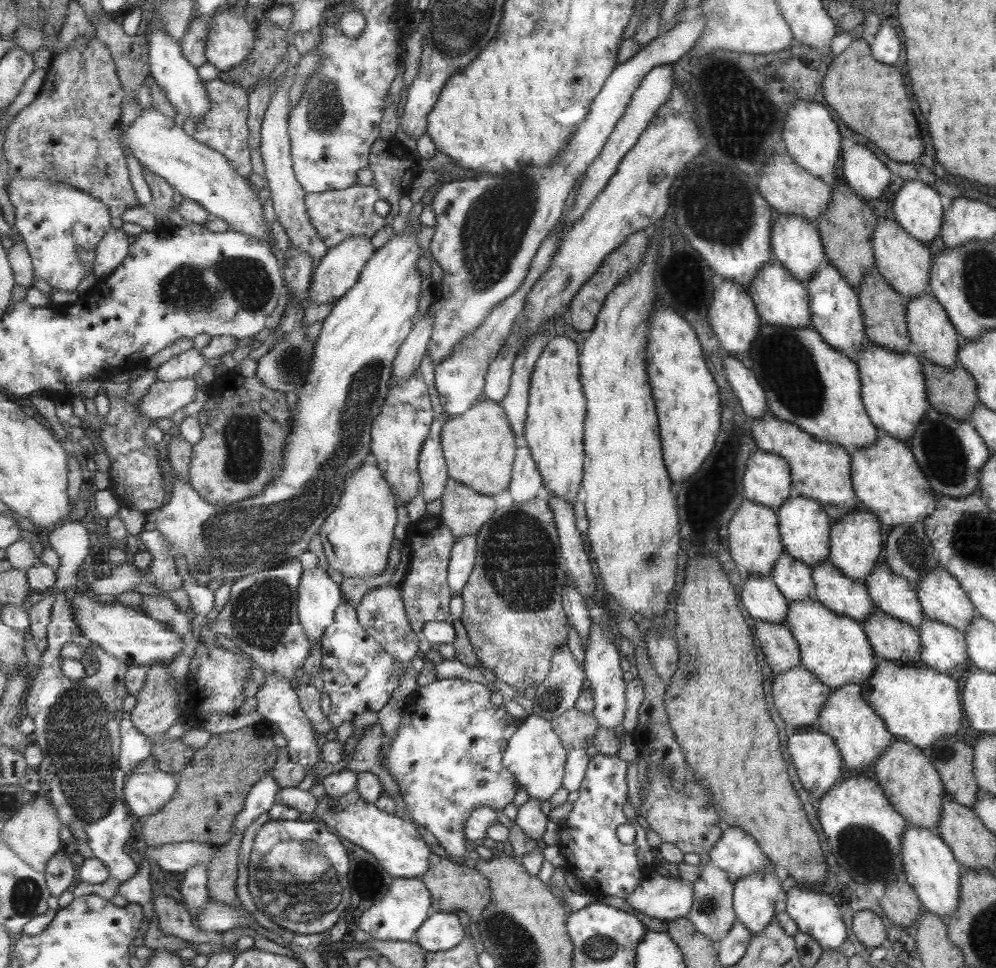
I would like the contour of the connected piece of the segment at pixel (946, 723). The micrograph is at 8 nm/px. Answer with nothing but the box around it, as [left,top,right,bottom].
[860,659,962,752]

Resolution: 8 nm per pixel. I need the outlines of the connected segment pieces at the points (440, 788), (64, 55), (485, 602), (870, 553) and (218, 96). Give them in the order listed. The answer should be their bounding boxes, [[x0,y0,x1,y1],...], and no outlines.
[[383,678,524,864],[3,38,139,218],[461,491,567,692],[828,512,881,582],[182,77,253,180]]

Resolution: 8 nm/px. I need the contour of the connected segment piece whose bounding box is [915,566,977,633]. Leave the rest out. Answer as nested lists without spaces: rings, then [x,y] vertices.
[[[937,566],[929,575],[925,575],[916,586],[916,597],[923,607],[926,618],[947,623],[962,633],[977,615],[967,592],[949,575],[949,572]]]

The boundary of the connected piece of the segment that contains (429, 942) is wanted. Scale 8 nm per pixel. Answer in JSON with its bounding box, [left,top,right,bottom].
[415,912,465,952]

